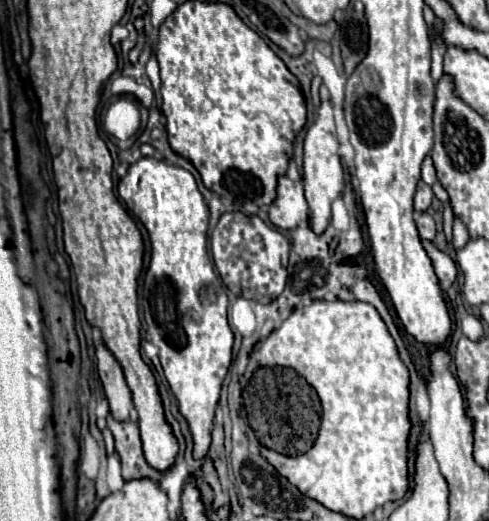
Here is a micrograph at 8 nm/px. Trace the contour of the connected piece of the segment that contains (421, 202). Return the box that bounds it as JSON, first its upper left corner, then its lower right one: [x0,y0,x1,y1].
[415,182,433,212]

